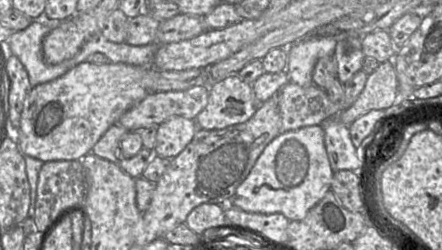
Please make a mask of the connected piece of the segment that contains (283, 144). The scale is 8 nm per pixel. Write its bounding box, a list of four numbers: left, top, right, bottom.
[228,125,333,221]

